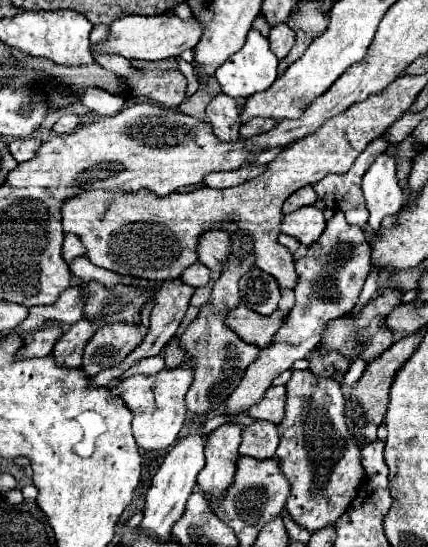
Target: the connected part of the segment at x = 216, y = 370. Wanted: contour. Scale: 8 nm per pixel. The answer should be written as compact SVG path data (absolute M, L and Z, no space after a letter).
M232 234L232 252L228 262L224 264L224 272L214 284L212 298L206 306L202 306L198 318L186 328L186 332L180 338L180 346L190 354L188 360L194 366L194 382L186 392L186 406L190 414L196 416L212 416L212 414L222 414L224 404L228 396L234 392L234 388L240 384L246 368L256 360L258 348L240 340L226 324L224 316L228 310L236 308L240 302L238 296L238 280L244 276L254 266L254 256L252 256L252 242L240 234Z

